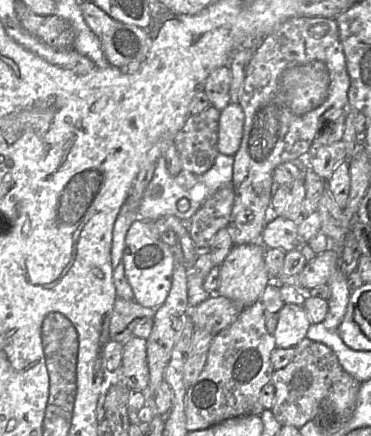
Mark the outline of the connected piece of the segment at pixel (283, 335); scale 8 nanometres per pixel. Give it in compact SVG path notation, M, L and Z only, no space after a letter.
M285 303L278 312L278 323L273 333L276 347L295 348L305 338L310 325L304 306Z

